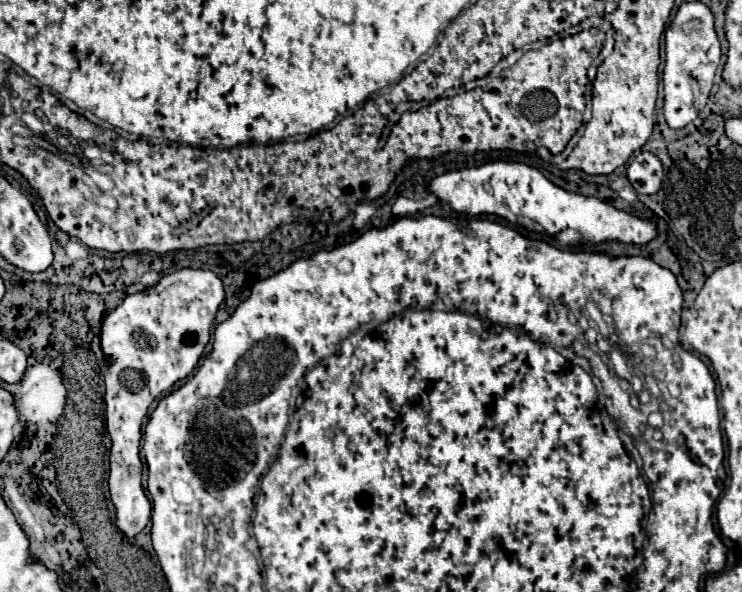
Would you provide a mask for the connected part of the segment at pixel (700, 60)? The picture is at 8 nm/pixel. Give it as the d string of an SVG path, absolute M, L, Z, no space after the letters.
M700 1L682 3L666 31L666 63L664 63L664 117L668 125L686 125L704 109L722 49L714 29L714 13Z

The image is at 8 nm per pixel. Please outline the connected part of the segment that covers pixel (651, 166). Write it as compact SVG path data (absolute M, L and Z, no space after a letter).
M642 151L628 165L628 179L630 179L632 187L642 195L656 193L662 185L662 177L664 177L662 163L652 153Z

